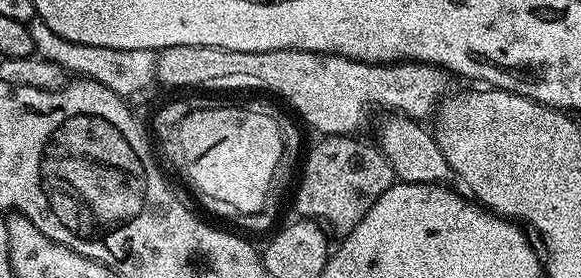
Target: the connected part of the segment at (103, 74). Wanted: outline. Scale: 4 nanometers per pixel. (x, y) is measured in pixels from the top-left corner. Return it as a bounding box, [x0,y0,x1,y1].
[29,17,158,99]

